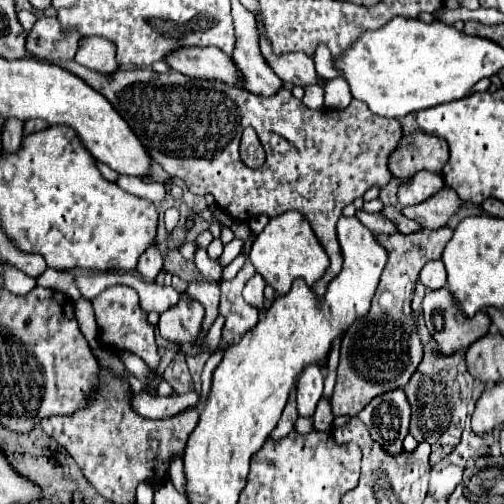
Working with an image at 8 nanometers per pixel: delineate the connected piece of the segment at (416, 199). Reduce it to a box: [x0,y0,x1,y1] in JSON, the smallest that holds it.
[397,170,445,206]

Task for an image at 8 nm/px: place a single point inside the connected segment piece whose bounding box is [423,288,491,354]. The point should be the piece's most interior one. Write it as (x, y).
(452, 331)

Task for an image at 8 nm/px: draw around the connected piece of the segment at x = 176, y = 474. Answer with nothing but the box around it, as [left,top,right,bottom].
[169,456,185,492]

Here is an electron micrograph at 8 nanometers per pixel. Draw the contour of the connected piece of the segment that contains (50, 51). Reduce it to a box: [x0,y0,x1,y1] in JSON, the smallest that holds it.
[27,18,81,60]

